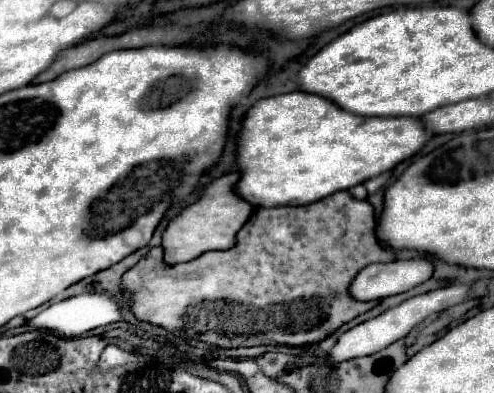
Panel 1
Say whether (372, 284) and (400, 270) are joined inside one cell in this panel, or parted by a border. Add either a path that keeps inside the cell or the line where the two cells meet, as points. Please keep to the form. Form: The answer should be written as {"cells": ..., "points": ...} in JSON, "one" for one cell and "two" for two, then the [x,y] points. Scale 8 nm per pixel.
{"cells":"one","points":[[389,279]]}

